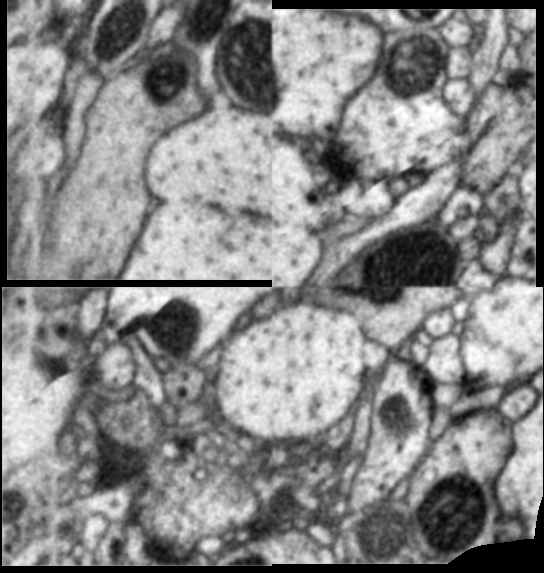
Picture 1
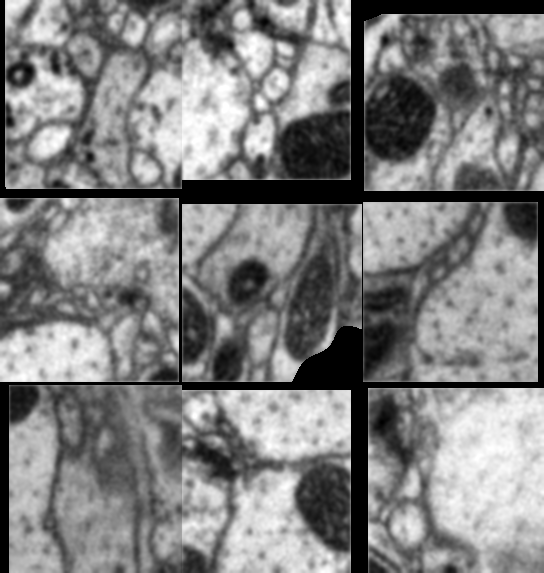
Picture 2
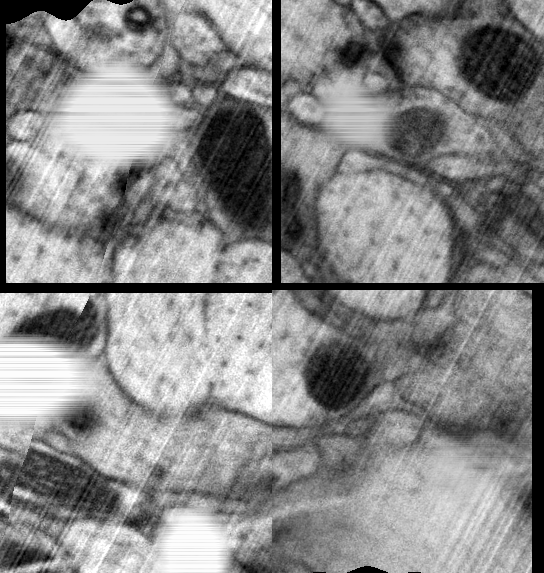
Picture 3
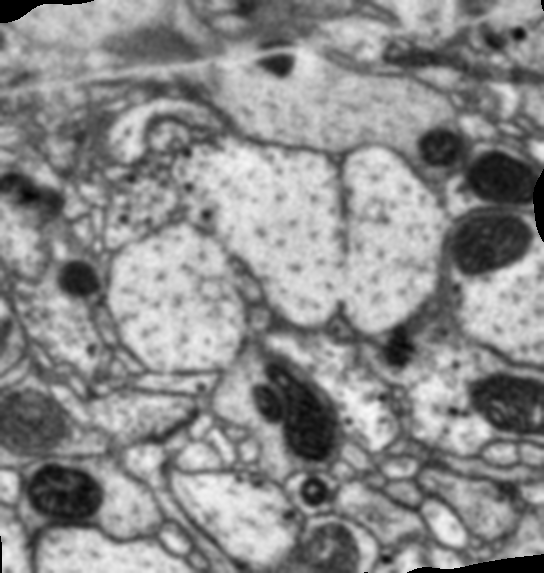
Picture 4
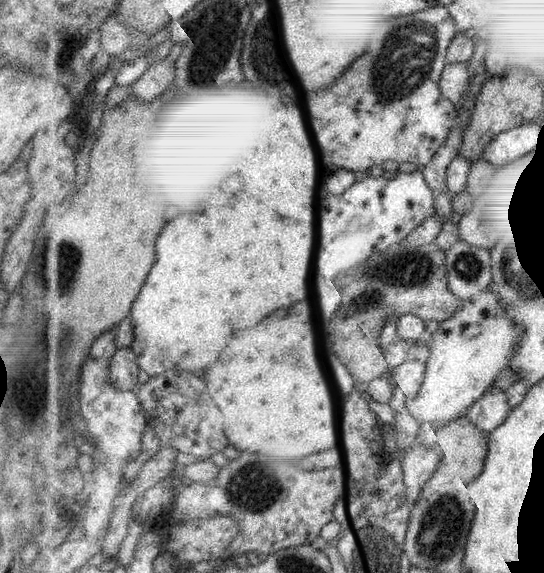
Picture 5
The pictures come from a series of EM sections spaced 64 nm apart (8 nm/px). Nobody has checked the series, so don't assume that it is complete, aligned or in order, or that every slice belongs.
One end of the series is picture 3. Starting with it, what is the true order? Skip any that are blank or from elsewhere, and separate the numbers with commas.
3, 2, 1, 4, 5

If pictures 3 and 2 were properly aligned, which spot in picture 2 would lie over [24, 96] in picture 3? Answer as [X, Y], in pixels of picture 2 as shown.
[115, 176]

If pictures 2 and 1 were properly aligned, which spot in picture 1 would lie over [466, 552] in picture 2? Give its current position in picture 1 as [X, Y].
[43, 343]

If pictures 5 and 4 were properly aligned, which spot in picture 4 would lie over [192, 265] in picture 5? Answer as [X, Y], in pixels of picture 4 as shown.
[286, 186]

